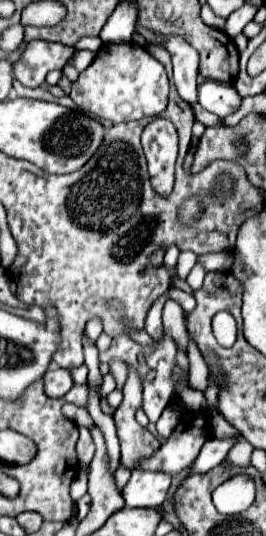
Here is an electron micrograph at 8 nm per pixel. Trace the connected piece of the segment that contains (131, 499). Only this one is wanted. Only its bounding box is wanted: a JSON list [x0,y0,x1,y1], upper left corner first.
[122,470,170,508]

